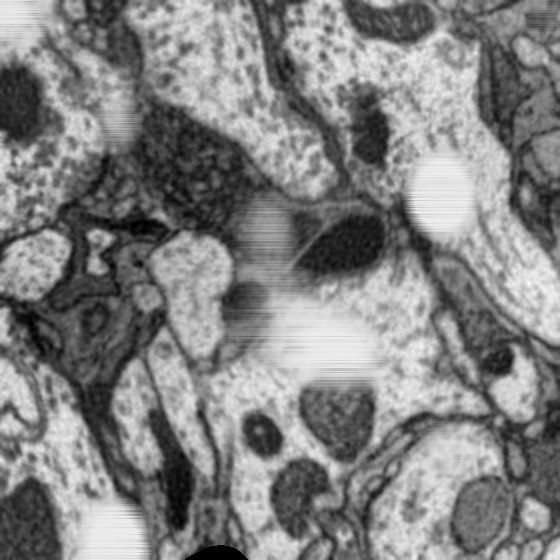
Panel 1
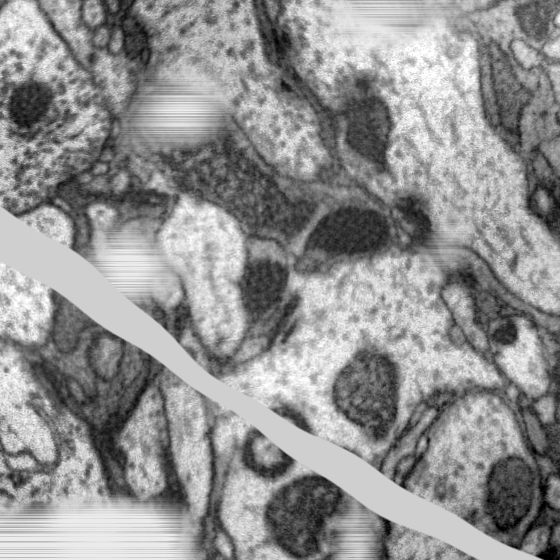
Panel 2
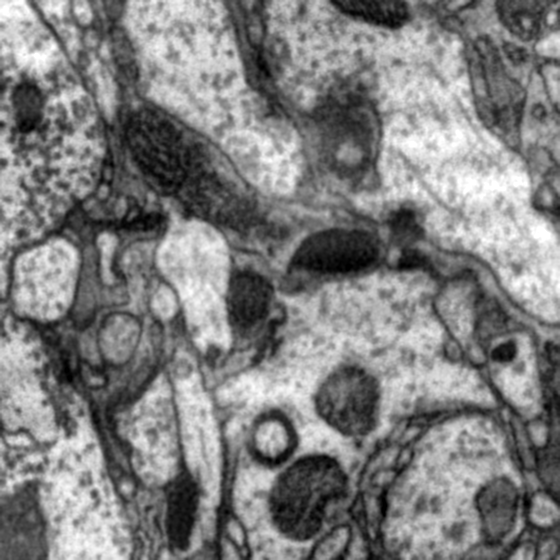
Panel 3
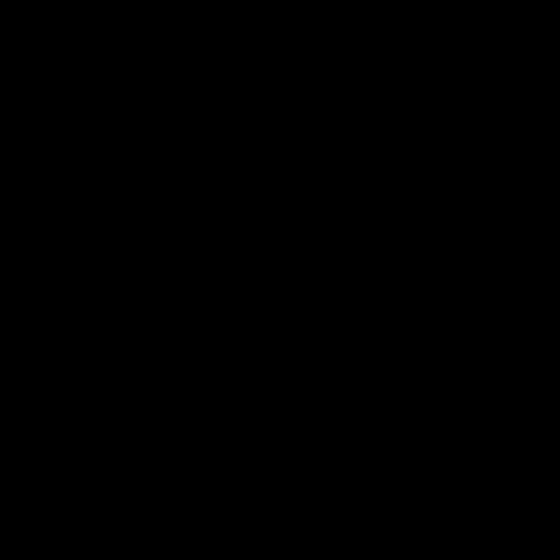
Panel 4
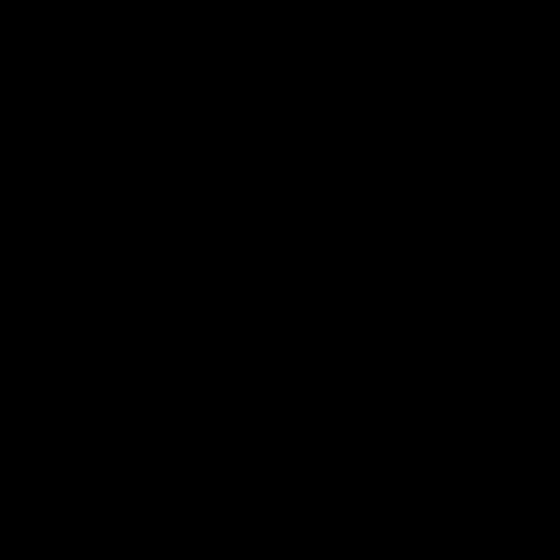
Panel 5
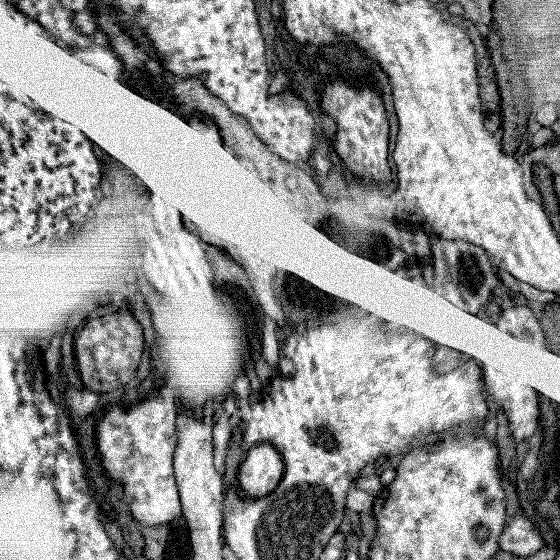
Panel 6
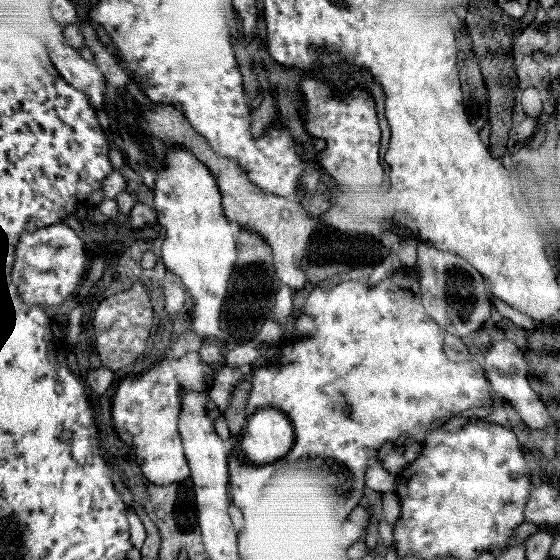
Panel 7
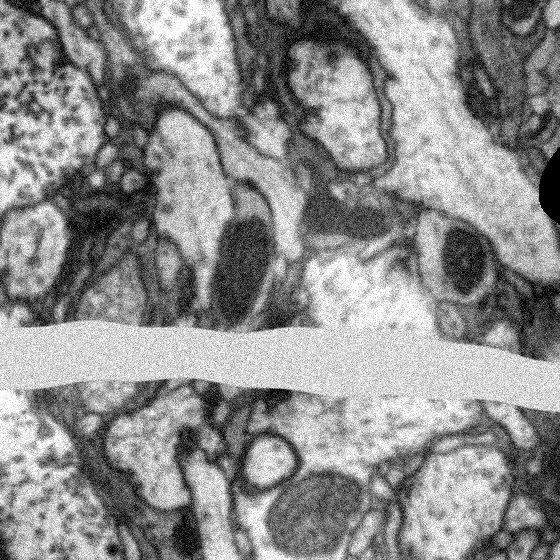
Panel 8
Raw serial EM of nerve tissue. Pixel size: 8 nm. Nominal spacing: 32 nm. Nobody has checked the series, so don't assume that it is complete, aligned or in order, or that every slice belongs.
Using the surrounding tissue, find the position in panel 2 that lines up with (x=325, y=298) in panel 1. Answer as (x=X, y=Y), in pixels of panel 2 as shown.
(x=341, y=278)

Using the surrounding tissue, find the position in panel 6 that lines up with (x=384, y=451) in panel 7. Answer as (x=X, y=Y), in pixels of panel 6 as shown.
(x=363, y=475)

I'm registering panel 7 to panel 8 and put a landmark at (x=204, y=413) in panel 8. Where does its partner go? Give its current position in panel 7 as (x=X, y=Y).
(x=208, y=382)

